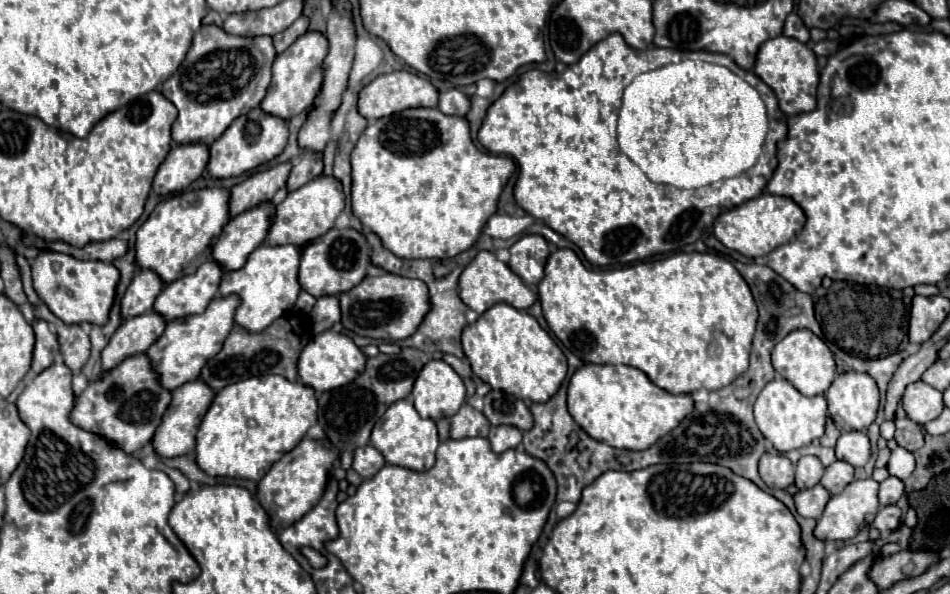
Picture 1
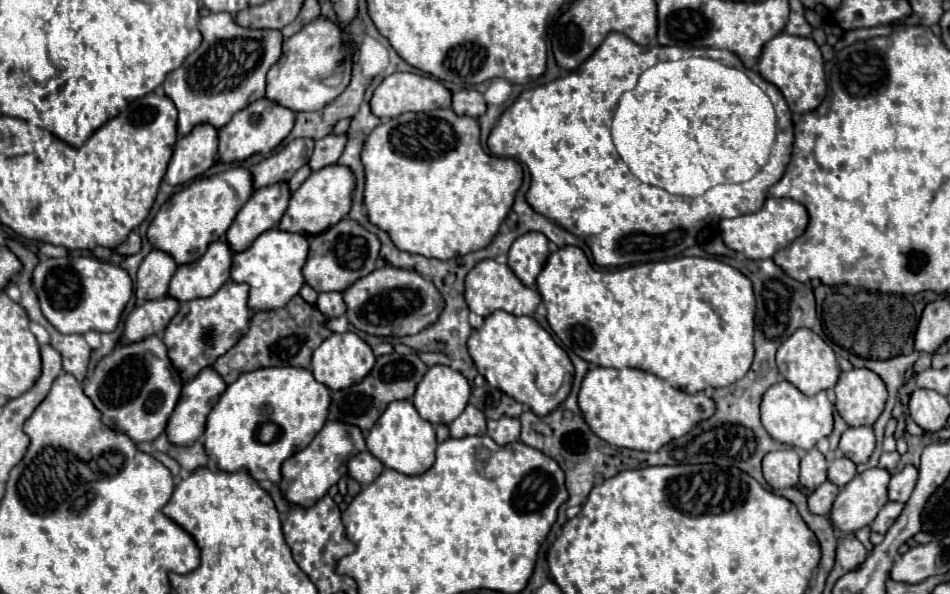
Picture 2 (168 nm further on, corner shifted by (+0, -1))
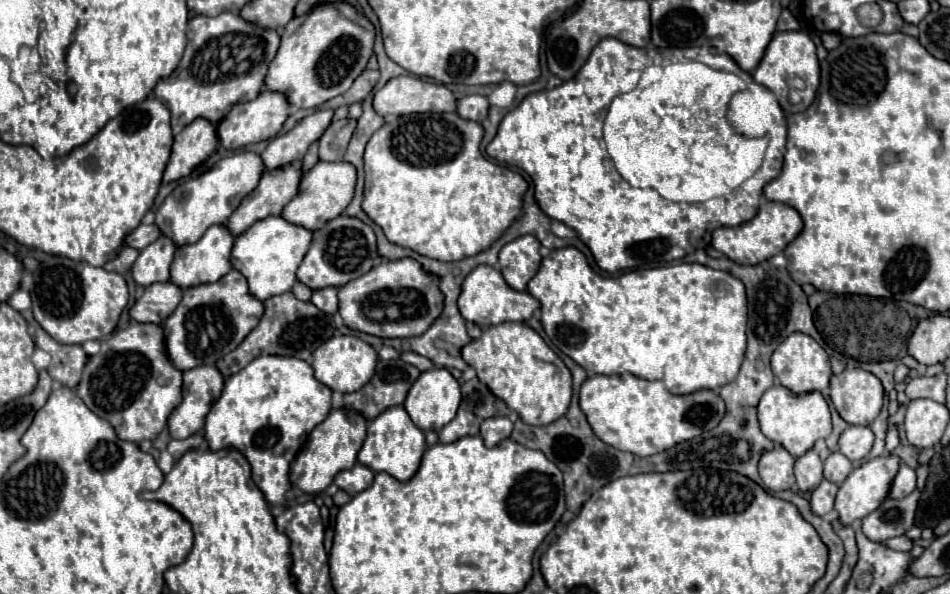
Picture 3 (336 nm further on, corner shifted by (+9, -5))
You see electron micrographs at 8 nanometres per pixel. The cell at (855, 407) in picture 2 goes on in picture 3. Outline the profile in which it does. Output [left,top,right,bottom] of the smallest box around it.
[830,369,884,425]

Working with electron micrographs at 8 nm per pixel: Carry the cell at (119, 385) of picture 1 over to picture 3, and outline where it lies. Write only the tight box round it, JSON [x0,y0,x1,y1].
[76,323,182,443]

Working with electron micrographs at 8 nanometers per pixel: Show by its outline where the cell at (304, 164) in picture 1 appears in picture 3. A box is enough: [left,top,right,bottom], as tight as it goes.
[320,119,356,161]

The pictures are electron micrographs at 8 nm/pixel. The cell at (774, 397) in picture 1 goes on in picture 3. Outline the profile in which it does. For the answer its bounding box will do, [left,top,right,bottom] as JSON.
[758,385,832,457]

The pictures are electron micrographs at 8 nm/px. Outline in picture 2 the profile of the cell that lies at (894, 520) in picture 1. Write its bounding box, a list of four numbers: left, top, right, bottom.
[871,501,905,533]

